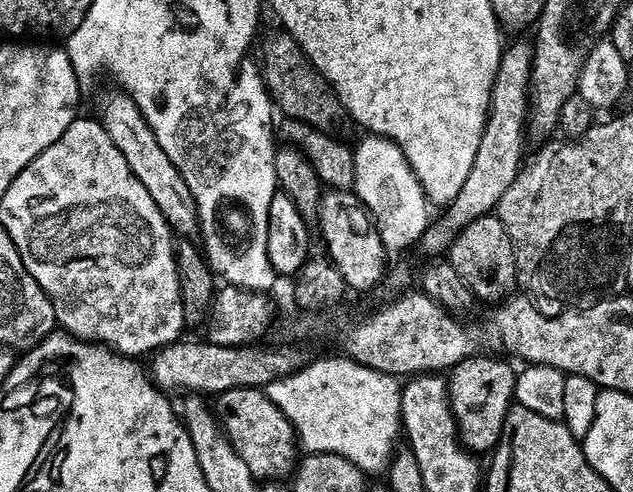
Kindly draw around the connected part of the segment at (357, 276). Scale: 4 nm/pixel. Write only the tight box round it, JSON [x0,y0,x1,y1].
[317,190,389,292]

